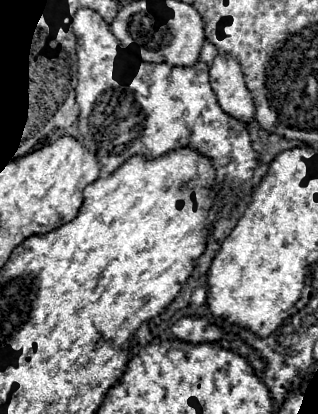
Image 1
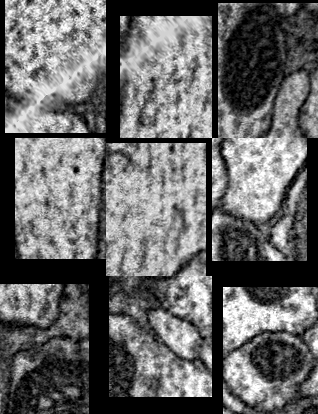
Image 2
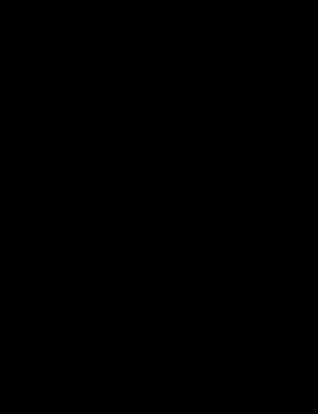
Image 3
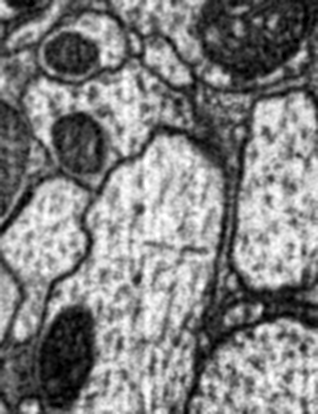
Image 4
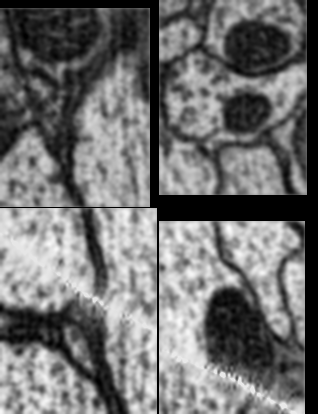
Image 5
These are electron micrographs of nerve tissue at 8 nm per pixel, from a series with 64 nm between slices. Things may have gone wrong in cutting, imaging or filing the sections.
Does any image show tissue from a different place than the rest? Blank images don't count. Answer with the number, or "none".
none

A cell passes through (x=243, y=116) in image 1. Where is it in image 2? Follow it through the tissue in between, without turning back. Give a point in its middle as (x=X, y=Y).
(x=182, y=338)

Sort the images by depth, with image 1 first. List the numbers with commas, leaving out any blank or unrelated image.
1, 4, 2, 5

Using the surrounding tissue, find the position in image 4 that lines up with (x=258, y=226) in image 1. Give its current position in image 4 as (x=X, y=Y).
(x=257, y=183)

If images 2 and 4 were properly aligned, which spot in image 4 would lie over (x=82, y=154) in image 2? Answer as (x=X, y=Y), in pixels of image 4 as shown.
(x=254, y=244)

